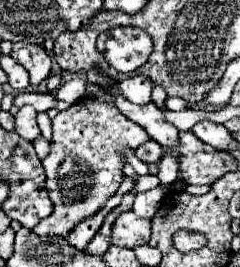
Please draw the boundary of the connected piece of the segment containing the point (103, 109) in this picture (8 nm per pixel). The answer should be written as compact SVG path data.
M81 98L67 110L53 118L51 152L43 160L47 174L47 192L55 206L53 214L41 220L33 232L37 236L67 236L81 220L93 216L111 198L123 182L123 156L125 146L145 144L149 134L141 126L133 126L129 118L121 118L121 112L99 98Z

